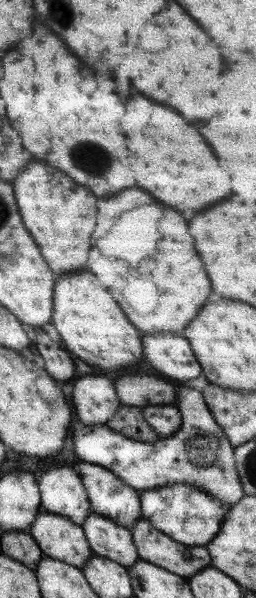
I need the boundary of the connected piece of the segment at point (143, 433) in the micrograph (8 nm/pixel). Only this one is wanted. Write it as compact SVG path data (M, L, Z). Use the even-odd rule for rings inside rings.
M122 404L118 412L111 416L105 425L130 440L154 443L160 439L143 419L141 408L137 406Z

